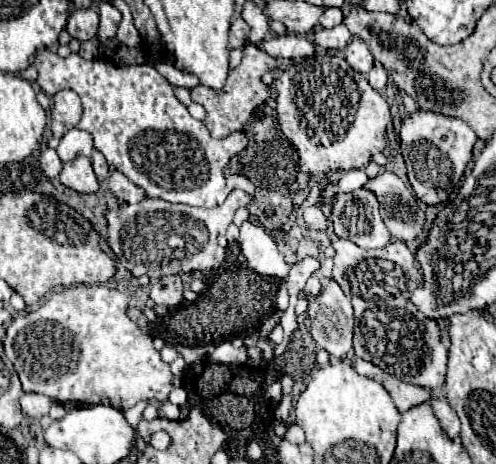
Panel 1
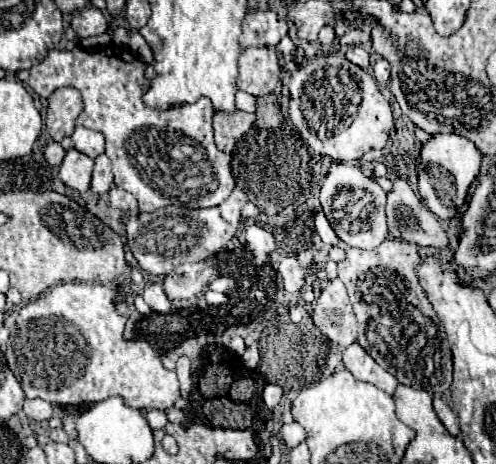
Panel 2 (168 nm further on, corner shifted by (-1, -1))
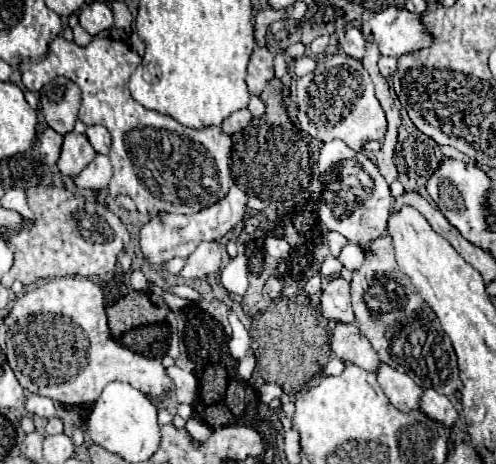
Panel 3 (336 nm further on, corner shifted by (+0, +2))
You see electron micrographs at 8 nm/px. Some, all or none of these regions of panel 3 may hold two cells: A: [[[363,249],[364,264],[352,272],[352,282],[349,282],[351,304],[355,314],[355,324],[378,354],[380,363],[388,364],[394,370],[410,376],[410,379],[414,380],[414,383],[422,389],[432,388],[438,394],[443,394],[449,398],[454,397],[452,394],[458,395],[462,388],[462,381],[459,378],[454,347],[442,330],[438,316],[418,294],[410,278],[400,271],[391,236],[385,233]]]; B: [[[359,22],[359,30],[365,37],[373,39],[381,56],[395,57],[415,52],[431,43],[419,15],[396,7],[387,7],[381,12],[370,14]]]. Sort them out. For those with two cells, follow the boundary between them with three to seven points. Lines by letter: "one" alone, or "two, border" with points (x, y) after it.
A: one
B: one

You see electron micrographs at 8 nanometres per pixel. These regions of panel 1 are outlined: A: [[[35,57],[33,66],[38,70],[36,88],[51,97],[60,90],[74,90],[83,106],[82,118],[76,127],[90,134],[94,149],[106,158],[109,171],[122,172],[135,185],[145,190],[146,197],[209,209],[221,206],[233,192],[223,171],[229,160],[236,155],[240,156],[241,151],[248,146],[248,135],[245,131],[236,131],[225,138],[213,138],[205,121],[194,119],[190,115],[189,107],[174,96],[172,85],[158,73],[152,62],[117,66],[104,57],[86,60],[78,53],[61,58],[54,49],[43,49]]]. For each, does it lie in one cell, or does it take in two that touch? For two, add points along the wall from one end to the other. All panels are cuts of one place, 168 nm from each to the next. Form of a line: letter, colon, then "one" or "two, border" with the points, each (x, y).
A: one

